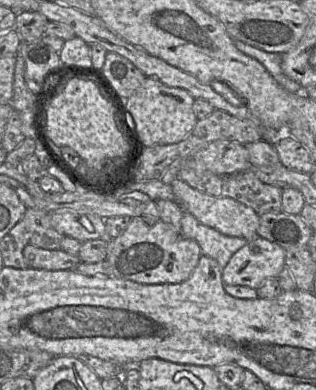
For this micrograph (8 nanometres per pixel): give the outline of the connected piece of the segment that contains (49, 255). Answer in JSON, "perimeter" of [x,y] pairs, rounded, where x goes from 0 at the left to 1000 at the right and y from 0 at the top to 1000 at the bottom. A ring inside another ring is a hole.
{"perimeter":[[[89,628],[73,656],[104,690],[146,695],[234,692],[256,674],[247,654],[222,654],[196,641],[142,641]]]}

